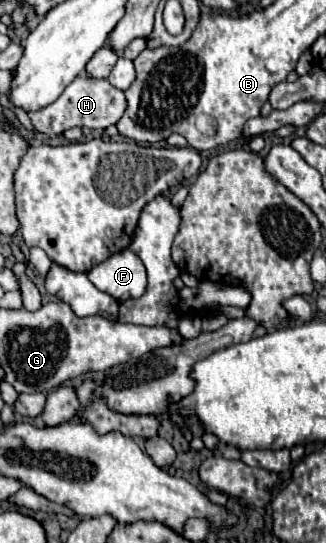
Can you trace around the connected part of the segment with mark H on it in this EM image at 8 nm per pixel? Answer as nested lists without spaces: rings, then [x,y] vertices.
[[[76,77],[56,99],[52,105],[30,113],[30,121],[36,131],[44,135],[60,135],[70,127],[88,127],[88,129],[106,129],[108,125],[116,125],[122,113],[126,111],[126,97],[120,89],[112,87],[106,79],[90,79],[90,77]]]

